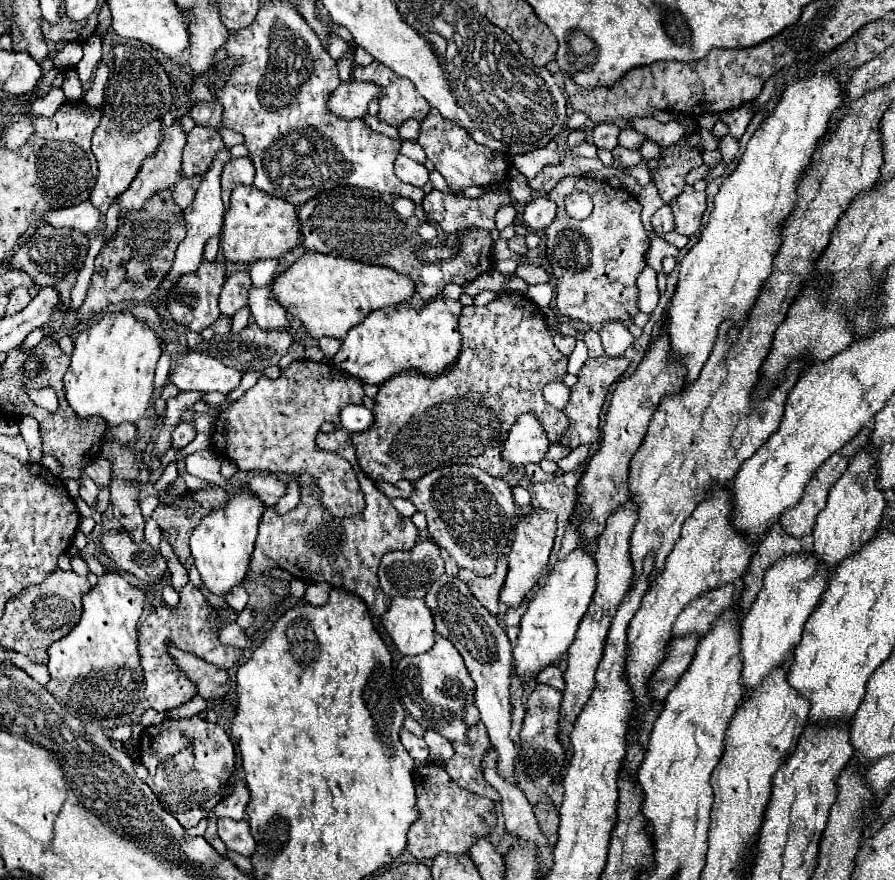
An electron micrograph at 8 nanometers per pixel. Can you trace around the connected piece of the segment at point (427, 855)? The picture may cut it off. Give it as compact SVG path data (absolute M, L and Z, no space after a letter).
M425 764L415 770L415 788L417 788L417 808L419 818L411 824L407 832L407 850L419 862L431 862L439 852L465 854L469 846L491 832L497 822L495 804L483 796L461 790L445 772L443 766Z

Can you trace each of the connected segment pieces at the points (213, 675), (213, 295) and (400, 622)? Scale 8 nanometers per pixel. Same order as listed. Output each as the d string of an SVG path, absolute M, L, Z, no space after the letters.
M169 644L167 650L169 650L171 658L175 660L177 668L197 686L197 696L201 696L205 700L215 700L215 698L221 698L229 690L231 682L229 682L229 676L225 670L221 670L215 664L209 664L189 652L183 652L173 644Z
M203 260L195 274L183 274L177 282L177 290L173 290L173 300L169 300L169 312L173 314L175 322L189 326L193 332L201 332L203 328L211 326L219 318L219 294L225 282L225 266L221 262L207 262Z
M393 598L381 622L401 654L421 654L435 644L433 614L421 598Z

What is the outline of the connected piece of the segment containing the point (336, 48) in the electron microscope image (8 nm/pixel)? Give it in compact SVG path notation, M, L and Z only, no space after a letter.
M330 34L328 42L328 52L334 60L338 60L347 50L347 43L336 34Z

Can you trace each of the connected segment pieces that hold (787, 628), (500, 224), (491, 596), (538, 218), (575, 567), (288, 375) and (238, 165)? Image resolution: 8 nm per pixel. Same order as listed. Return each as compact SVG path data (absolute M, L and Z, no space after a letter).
M811 554L785 556L765 572L763 588L741 622L741 686L745 692L753 692L775 668L789 662L793 648L801 640L803 626L825 592L825 586L827 572Z
M509 204L509 206L501 206L501 208L497 210L497 214L495 214L495 228L497 228L497 230L503 230L505 226L513 224L515 216L517 216L517 212L515 212L515 208L513 208L511 204Z
M505 554L501 556L501 562L497 562L497 570L493 576L489 578L479 578L475 576L473 572L461 568L457 578L461 578L471 594L493 614L497 616L499 614L499 592L503 588L503 582L505 582L505 576L507 576L507 560L505 560Z
M537 196L525 206L525 224L533 228L533 232L545 230L553 218L557 216L557 204L553 204L547 196Z
M575 548L565 560L555 564L547 582L537 590L521 618L521 630L513 648L515 672L523 684L529 684L529 680L535 678L543 668L559 662L569 650L595 592L595 576L595 560L585 548Z
M297 360L281 370L279 378L261 376L239 400L217 416L213 444L219 452L237 462L239 470L267 470L271 474L307 474L319 488L319 502L333 518L359 516L365 500L351 464L315 446L315 436L323 422L339 422L339 414L349 404L363 404L363 382L351 374L323 370L317 362Z
M231 156L229 162L223 166L223 174L221 174L221 190L223 190L223 204L229 204L229 196L231 190L237 184L253 184L255 178L255 166L251 162L251 158L241 156L235 158Z

